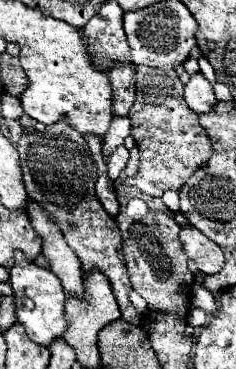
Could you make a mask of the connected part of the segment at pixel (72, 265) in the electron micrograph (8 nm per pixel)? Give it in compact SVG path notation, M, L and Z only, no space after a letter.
M30 200L28 218L30 218L36 234L42 236L42 240L44 240L42 254L50 260L50 270L60 278L60 282L68 294L82 296L84 290L82 290L80 260L74 254L74 250L70 250L70 246L66 244L60 228L32 200Z

